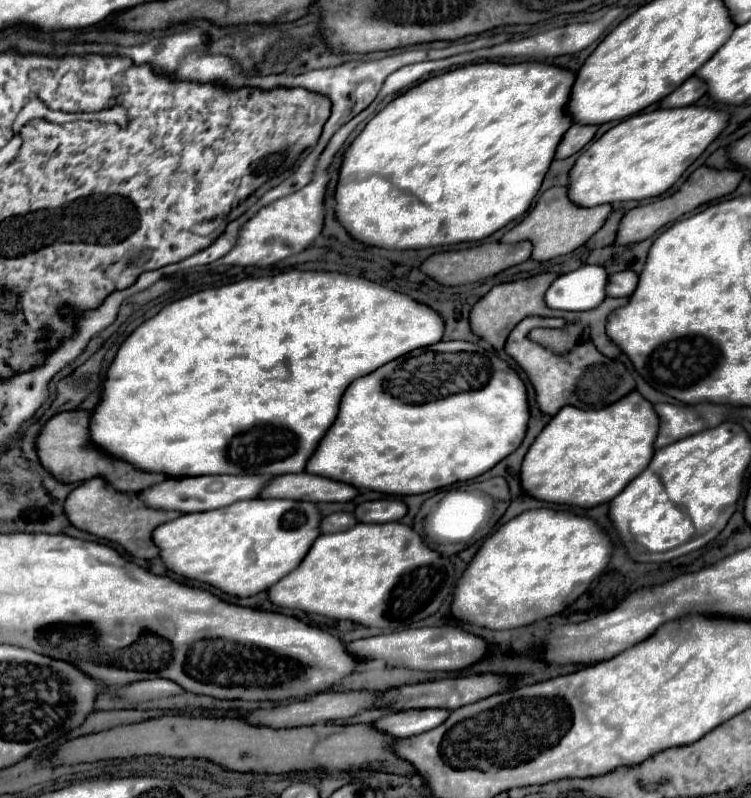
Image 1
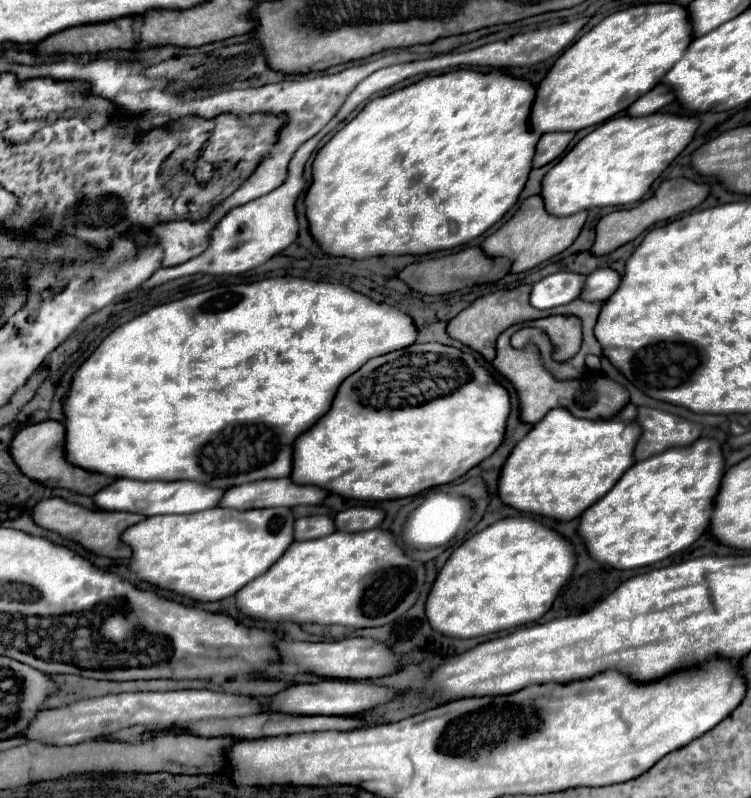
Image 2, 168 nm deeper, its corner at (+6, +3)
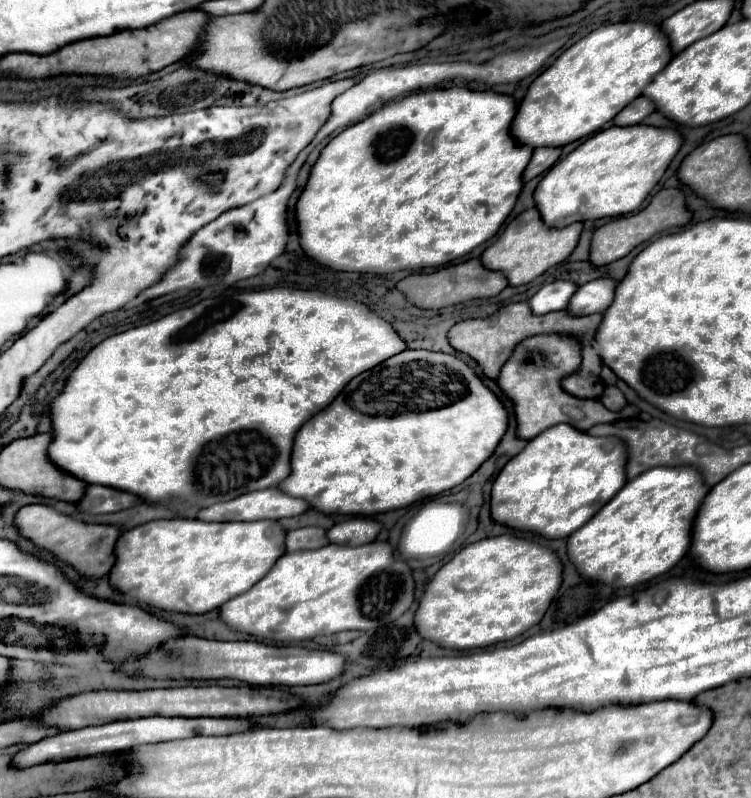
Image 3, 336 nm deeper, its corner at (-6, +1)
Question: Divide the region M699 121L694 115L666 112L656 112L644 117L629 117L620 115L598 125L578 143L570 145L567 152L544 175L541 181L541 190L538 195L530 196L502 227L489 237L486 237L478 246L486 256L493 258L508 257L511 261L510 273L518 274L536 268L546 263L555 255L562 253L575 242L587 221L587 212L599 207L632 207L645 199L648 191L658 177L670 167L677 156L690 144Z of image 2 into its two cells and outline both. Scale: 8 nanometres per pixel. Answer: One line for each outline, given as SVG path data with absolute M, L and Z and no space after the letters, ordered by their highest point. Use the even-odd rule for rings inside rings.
M656 112L644 117L620 115L598 125L567 152L544 175L539 195L546 212L567 217L599 207L632 207L645 199L658 177L690 144L699 121L694 115Z
M539 194L530 196L520 204L518 211L498 231L486 237L478 243L478 246L486 256L508 257L511 261L510 273L523 273L546 263L555 255L568 249L581 233L587 215L586 211L580 211L567 217L555 217L546 212Z

